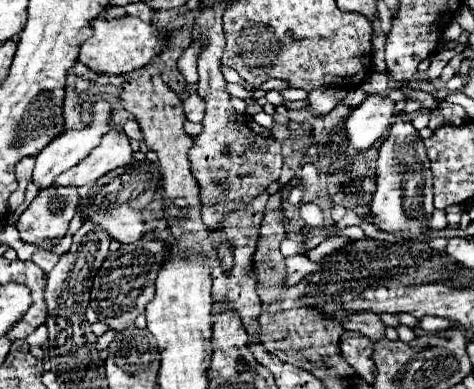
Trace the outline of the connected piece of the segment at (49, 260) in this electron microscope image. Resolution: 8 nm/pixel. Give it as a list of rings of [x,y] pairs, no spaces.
[[[42,249],[32,255],[32,261],[34,261],[38,267],[42,267],[44,273],[48,273],[48,271],[58,263],[58,259],[60,259],[60,255],[50,253],[50,251],[42,251]]]

